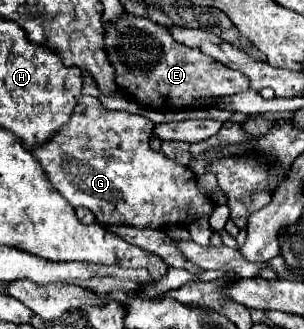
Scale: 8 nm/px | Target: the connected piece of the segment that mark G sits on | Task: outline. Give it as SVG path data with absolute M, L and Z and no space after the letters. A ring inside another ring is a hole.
M81 96L69 122L63 124L61 130L43 146L31 148L29 152L41 164L45 176L51 180L55 190L69 204L73 204L75 208L89 208L95 218L103 224L127 224L137 228L161 228L165 224L189 226L199 216L211 214L213 202L199 192L195 174L187 166L177 164L175 160L167 158L161 150L153 150L149 146L149 132L153 130L153 126L155 124L143 116L129 112L113 112L103 108L97 98Z

